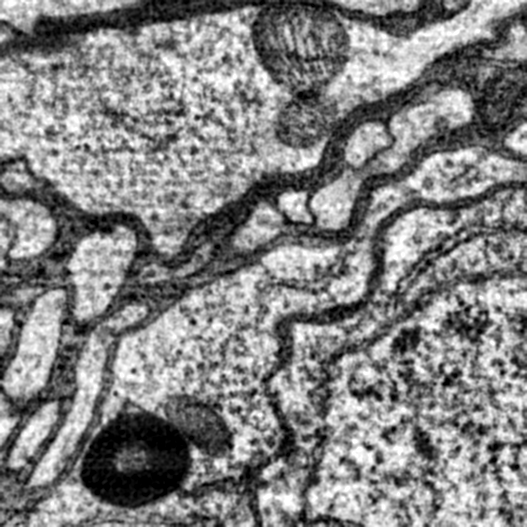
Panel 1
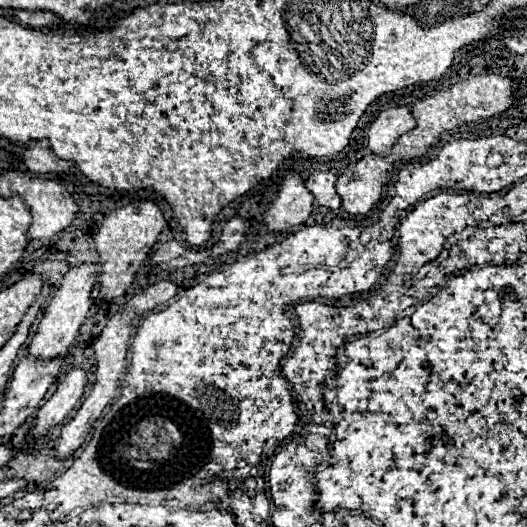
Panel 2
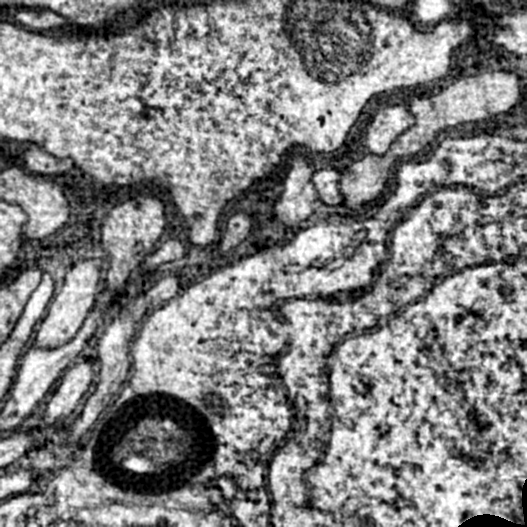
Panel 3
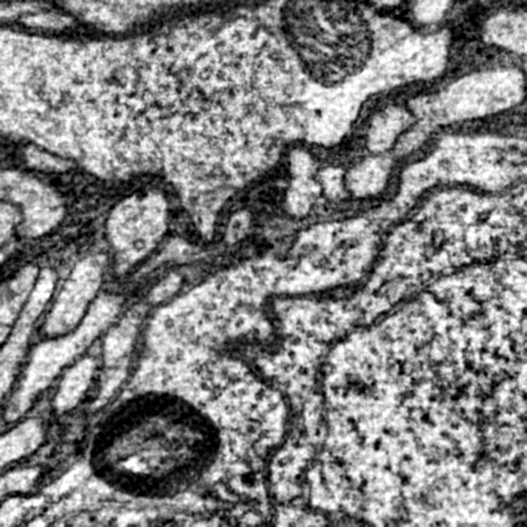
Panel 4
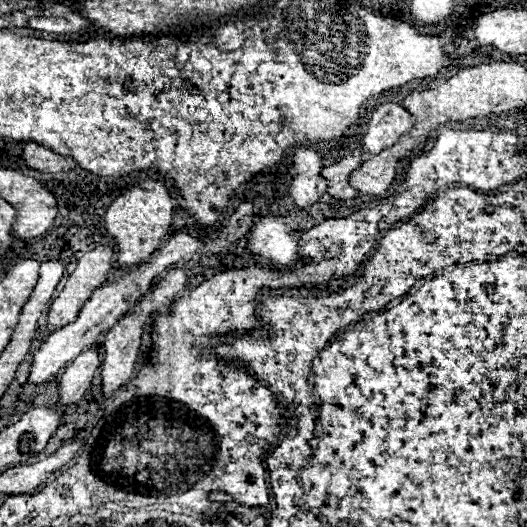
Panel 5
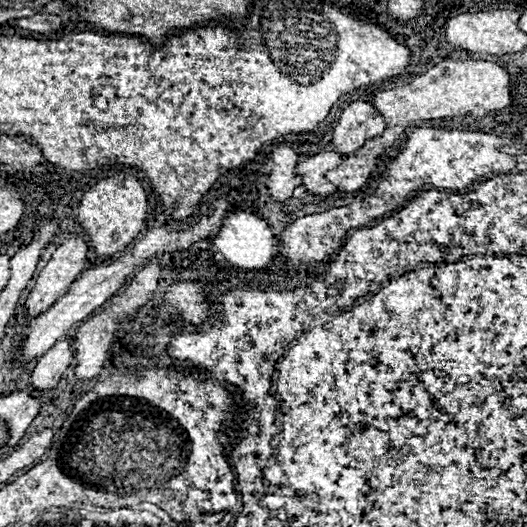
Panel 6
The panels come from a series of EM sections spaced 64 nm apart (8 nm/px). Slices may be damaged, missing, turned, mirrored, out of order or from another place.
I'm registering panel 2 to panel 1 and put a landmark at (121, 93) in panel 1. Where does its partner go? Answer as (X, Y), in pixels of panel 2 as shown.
(149, 74)

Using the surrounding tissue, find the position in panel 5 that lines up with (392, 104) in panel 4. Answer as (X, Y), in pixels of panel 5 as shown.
(392, 104)

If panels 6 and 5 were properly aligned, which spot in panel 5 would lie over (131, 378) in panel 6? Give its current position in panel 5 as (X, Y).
(162, 380)

